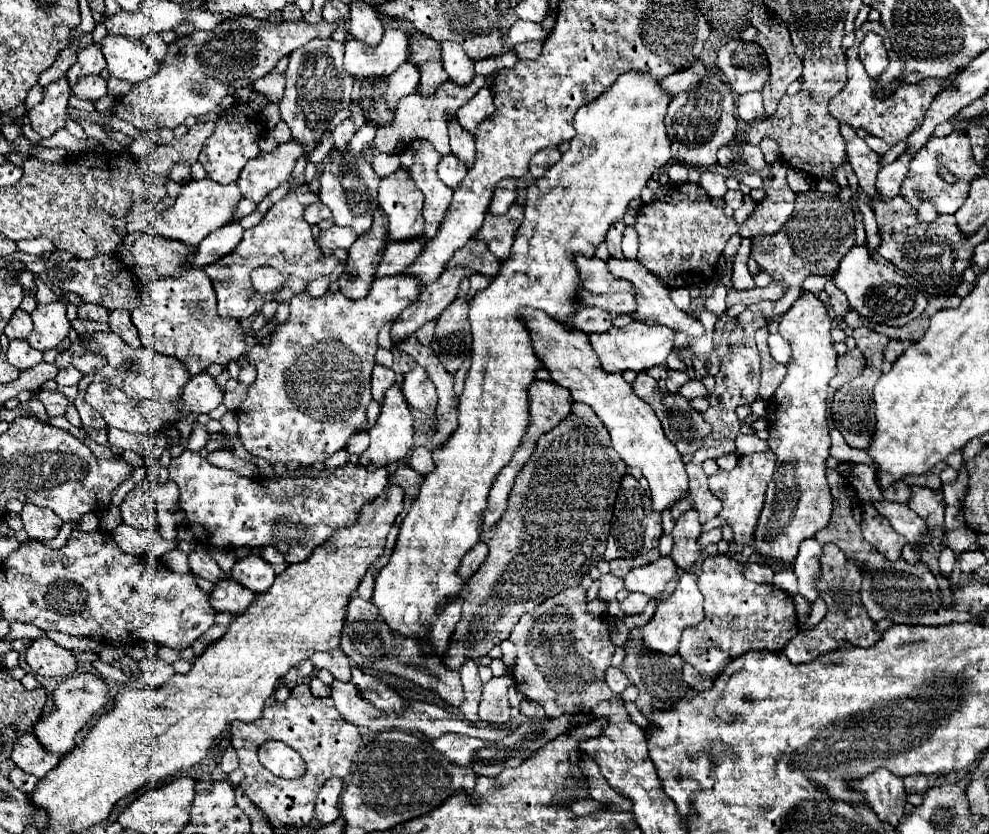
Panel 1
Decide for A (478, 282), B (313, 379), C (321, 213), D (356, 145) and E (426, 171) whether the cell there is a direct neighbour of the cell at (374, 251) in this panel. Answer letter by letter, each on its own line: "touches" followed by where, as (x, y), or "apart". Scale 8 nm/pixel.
A: apart
B: touches (359, 298)
C: apart
D: touches (371, 223)
E: apart

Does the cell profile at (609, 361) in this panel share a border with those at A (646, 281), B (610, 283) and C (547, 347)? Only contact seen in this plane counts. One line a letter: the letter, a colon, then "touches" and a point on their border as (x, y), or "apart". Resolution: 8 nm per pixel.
A: touches (661, 324)
B: apart
C: touches (598, 358)

